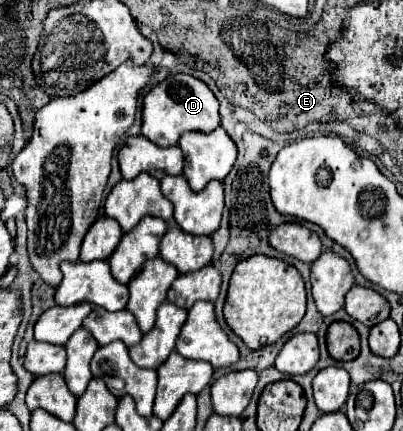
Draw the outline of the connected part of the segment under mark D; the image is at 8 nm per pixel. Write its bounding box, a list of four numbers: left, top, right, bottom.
[142,74,220,146]

